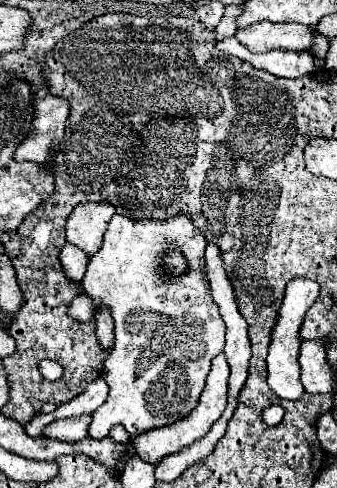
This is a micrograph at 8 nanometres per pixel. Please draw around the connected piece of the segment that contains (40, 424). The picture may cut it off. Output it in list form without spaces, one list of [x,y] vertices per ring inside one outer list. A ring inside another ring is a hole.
[[[37,414],[37,416],[29,422],[27,428],[35,428],[35,430],[33,430],[33,436],[35,436],[35,438],[45,438],[45,436],[43,436],[43,428],[45,428],[49,422],[53,422],[53,420],[55,420],[53,414]]]

